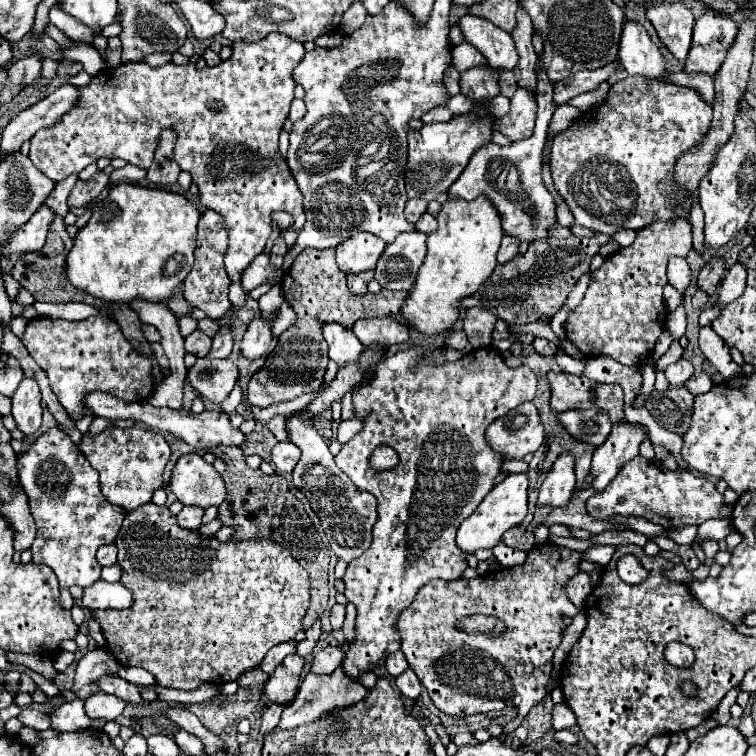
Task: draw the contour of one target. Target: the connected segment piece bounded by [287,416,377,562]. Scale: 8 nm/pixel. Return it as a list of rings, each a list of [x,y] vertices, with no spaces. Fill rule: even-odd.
[[[293,416],[287,422],[289,440],[301,450],[301,458],[293,470],[293,484],[305,494],[313,512],[319,516],[333,554],[345,562],[351,562],[353,558],[359,558],[373,540],[371,534],[377,522],[377,500],[371,492],[359,490],[349,476],[337,468],[327,444],[311,426],[313,422],[301,422],[299,416]],[[337,488],[341,488],[341,492]]]

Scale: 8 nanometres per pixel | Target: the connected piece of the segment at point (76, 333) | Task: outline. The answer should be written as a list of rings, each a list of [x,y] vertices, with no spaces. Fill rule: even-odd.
[[[45,316],[29,320],[21,342],[47,374],[51,390],[73,420],[91,416],[91,410],[83,408],[83,396],[87,396],[87,392],[107,392],[125,402],[141,402],[152,393],[151,360],[137,352],[127,340],[115,340],[115,334],[121,334],[119,330],[119,324],[105,316],[91,316],[79,322]]]

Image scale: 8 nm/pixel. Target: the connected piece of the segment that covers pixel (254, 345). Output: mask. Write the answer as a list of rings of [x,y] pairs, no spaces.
[[[279,310],[273,312],[271,318],[265,318],[263,312],[257,312],[255,318],[249,322],[247,332],[241,342],[241,354],[247,358],[259,358],[269,350],[271,344],[271,330],[275,324],[275,318],[279,316]]]

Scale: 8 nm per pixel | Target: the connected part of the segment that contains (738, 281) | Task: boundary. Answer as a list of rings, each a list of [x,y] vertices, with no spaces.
[[[739,264],[731,266],[727,270],[727,276],[725,280],[721,282],[721,288],[719,288],[719,304],[729,304],[733,300],[737,300],[741,294],[743,294],[743,288],[745,288],[745,278],[747,278],[747,272],[745,268],[741,268]]]

